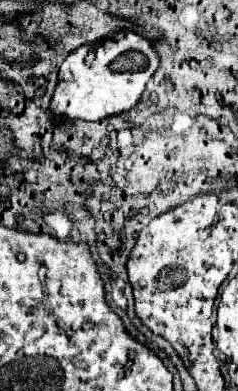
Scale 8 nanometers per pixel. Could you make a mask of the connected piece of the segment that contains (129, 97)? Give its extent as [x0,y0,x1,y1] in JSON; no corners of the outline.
[49,32,159,124]

